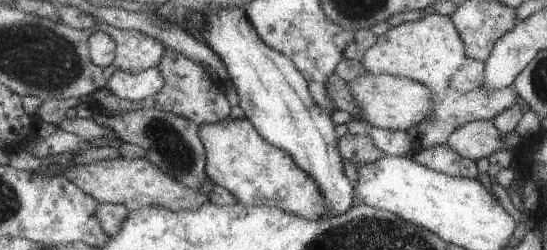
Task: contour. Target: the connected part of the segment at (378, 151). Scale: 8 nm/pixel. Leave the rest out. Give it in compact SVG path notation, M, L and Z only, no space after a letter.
M348 132L337 140L337 147L341 150L342 158L345 158L346 162L353 162L357 167L388 156L368 134L352 135Z

